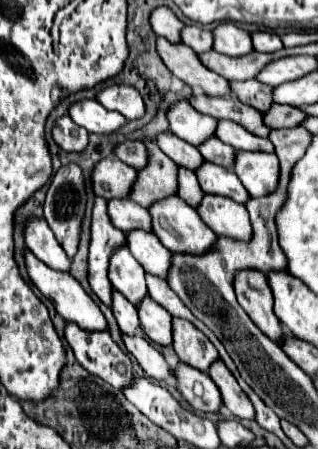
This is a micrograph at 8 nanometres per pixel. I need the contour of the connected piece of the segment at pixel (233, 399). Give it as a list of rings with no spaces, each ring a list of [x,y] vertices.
[[[223,360],[215,362],[215,366],[211,366],[211,370],[207,370],[207,374],[217,384],[217,388],[223,396],[223,404],[229,408],[229,412],[233,416],[237,416],[237,418],[253,418],[255,416],[253,404],[249,402],[245,392],[239,388],[235,376],[227,370]]]

